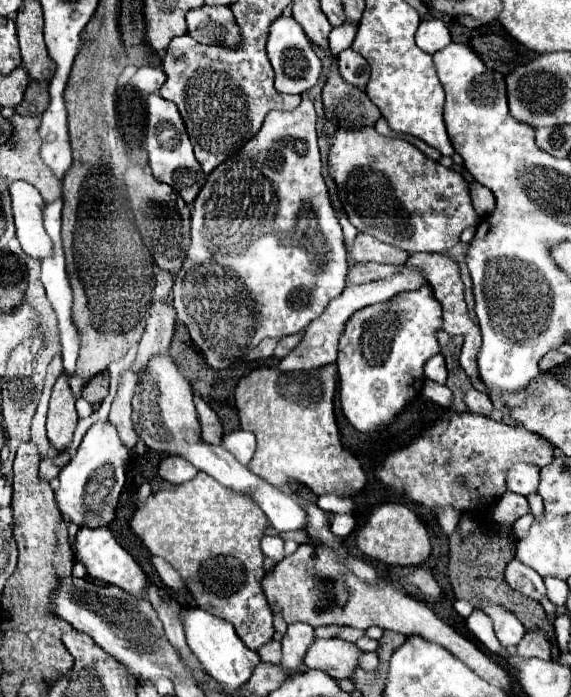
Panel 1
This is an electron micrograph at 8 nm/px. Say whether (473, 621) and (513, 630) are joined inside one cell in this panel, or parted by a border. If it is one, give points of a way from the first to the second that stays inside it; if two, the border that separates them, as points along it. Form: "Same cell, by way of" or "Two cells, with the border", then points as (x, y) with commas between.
Two cells, with the border (481, 609), (482, 612), (485, 612), (491, 618), (491, 623), (493, 623), (493, 629), (496, 638), (498, 638), (500, 644), (504, 648)

